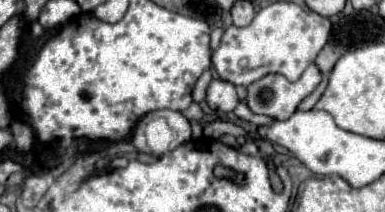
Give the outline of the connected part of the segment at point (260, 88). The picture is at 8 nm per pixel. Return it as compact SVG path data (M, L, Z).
M309 64L297 82L289 82L281 74L267 74L247 88L247 106L255 114L287 120L299 102L317 88L321 78L323 74L315 64Z

